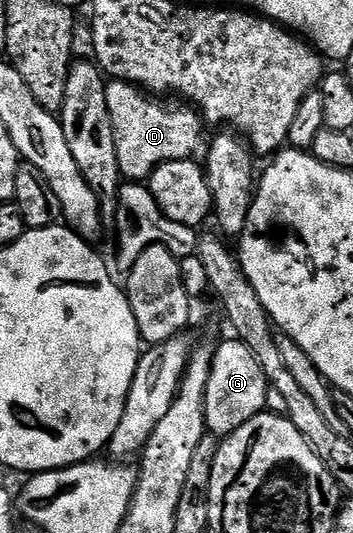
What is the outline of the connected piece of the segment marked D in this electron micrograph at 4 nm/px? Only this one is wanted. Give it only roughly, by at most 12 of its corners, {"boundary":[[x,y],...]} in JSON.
{"boundary":[[137,84],[106,92],[127,181],[188,160],[204,121]]}

